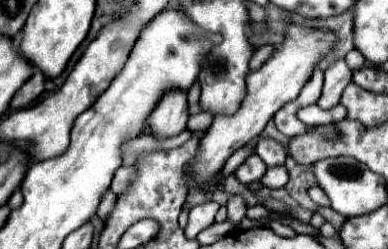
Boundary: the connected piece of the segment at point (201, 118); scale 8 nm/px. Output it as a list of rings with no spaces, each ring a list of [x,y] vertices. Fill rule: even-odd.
[[[202,112],[189,117],[187,128],[191,132],[205,131],[212,123],[213,116],[209,112]]]

